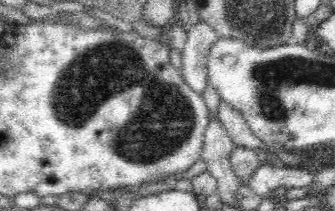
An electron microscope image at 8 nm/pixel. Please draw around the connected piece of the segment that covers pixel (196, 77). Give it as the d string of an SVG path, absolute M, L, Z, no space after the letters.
M201 20L197 25L186 27L185 38L187 40L181 52L181 75L193 91L202 94L208 82L209 49L220 38Z

